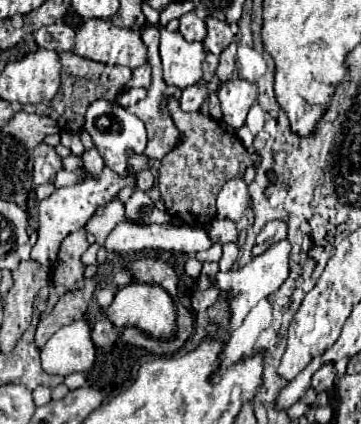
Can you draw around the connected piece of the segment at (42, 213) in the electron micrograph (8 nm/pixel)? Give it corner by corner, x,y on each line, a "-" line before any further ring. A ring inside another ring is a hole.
131,149
127,151
127,165
129,165
129,171
125,175
119,175
115,173
113,169
109,169
107,165
103,167
99,179
95,177
87,177
75,185
69,185
69,187
61,187
61,189
55,189
53,195
49,195
47,199
43,199
39,203
39,239
31,251
31,259
39,261
41,265
53,265
57,261
57,251
59,251
59,245
61,241
69,235
69,233
75,233
79,229
85,227
85,223
95,215
97,209
105,207
111,199
117,197
117,193
127,187
127,185
135,185
137,183
137,173
143,171
143,169
149,169
151,167
151,159
145,155
145,153
133,153

